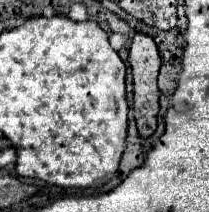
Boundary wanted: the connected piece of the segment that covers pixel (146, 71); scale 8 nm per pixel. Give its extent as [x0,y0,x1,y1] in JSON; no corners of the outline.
[130,33,160,137]

